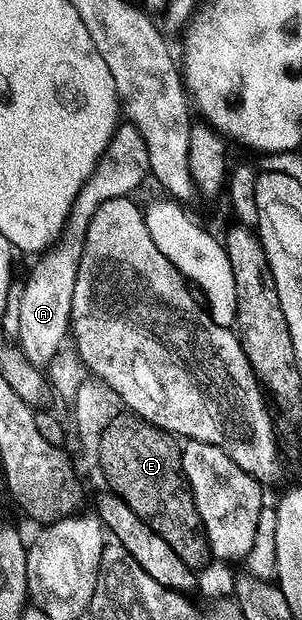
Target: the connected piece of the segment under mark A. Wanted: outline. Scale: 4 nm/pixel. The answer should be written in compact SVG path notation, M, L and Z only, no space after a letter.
M124 120L121 121L116 128L115 133L113 134L111 140L108 142L108 146L103 154L96 162L95 168L92 170L90 176L87 178L86 181L83 182L82 188L79 189L77 196L73 204L71 205L71 210L68 213L67 220L64 222L64 227L61 230L60 236L47 248L47 250L43 251L33 262L35 262L34 266L31 268L26 282L22 288L22 292L20 294L20 298L18 300L18 339L16 339L17 345L19 346L20 350L24 354L24 358L27 359L32 366L36 369L42 370L47 367L47 365L53 360L55 355L60 351L63 347L63 340L67 339L70 327L71 327L71 315L72 315L72 306L73 306L73 294L74 294L74 284L77 280L77 272L78 268L80 267L81 262L81 254L84 251L84 244L85 244L85 236L86 232L89 230L89 222L94 216L94 212L97 211L97 208L100 207L101 204L105 203L106 200L116 199L116 198L123 198L129 197L134 191L146 178L149 177L151 170L149 168L149 153L146 151L146 144L145 141L141 139L141 133L138 132L135 125L131 122Z

